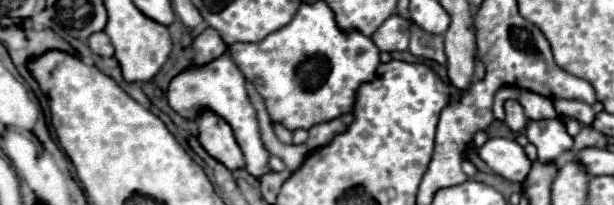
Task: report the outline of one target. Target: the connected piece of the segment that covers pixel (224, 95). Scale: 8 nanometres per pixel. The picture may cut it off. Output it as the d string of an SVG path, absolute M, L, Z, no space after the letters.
M229 52L221 54L219 58L207 62L207 64L193 64L187 70L179 72L171 82L169 82L169 90L167 90L167 102L169 106L185 120L195 120L201 112L211 110L213 114L221 116L233 130L233 136L239 144L239 148L243 150L245 156L245 170L253 176L253 178L261 178L263 174L271 172L269 168L269 152L261 142L261 134L259 134L259 126L257 126L257 114L255 108L247 96L247 88L245 88L245 78L241 74L241 70L235 66L233 58L229 56Z

